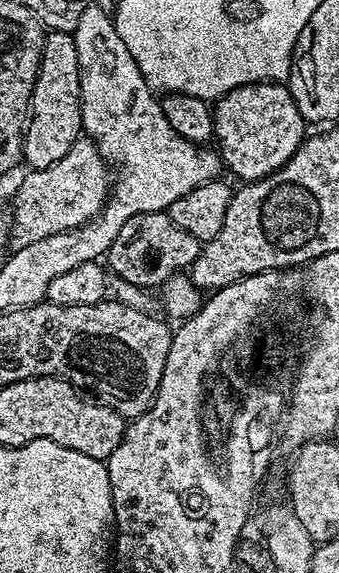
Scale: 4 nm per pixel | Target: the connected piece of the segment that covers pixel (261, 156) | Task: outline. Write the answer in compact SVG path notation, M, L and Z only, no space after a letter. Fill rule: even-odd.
M259 83L236 87L218 98L212 112L220 156L225 168L231 169L239 177L239 182L259 181L267 177L292 159L297 149L303 148L302 136L308 123L300 115L285 84Z

